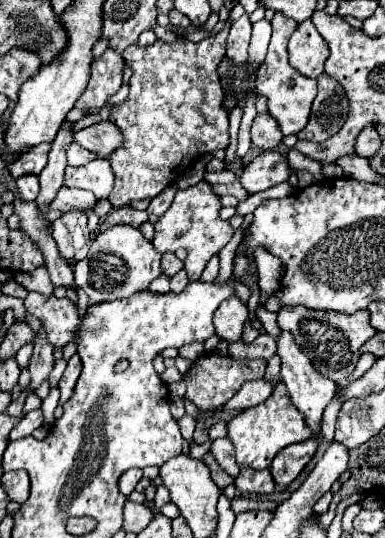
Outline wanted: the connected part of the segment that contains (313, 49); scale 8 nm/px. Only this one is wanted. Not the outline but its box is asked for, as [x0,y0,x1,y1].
[289,21,329,77]

